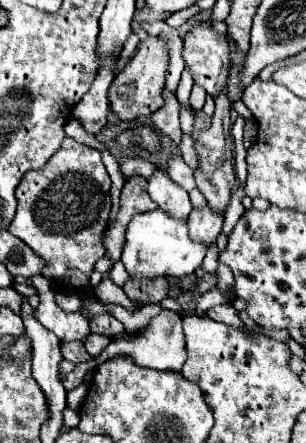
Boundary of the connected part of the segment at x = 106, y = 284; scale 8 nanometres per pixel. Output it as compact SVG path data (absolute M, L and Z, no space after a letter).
M107 272L103 274L101 284L95 288L95 296L97 296L101 302L105 302L105 304L119 304L119 306L123 306L123 308L127 308L127 310L131 310L131 312L137 310L135 304L133 304L133 302L127 298L127 294L123 292L123 288L117 286L117 284L109 278Z

